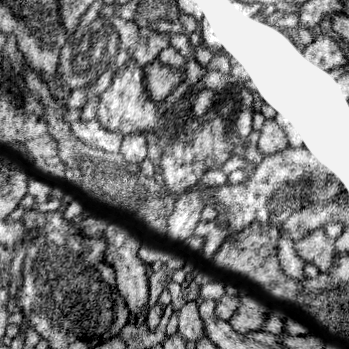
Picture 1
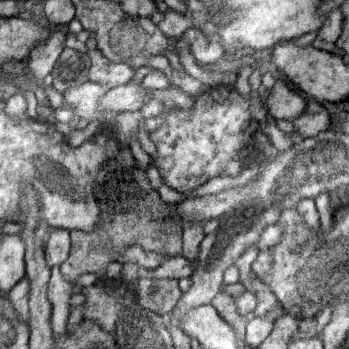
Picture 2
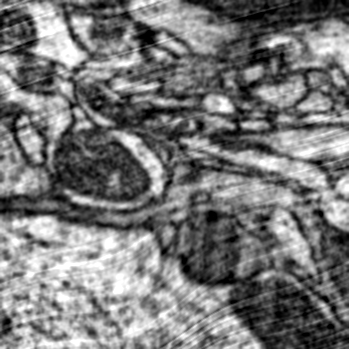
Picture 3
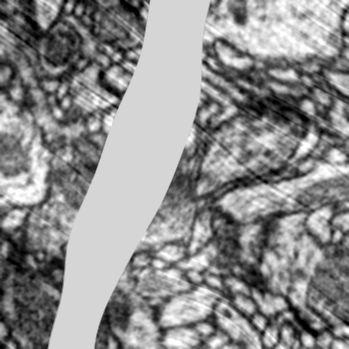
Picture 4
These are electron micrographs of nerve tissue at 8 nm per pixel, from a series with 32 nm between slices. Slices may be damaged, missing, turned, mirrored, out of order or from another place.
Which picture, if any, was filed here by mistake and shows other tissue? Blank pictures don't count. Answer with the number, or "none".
3

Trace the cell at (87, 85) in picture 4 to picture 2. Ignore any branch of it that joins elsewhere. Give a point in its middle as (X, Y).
(81, 101)

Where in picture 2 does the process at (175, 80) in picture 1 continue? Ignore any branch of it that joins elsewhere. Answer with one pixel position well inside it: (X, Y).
(127, 97)

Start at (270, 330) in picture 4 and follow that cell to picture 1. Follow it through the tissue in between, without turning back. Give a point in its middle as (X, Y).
(227, 306)

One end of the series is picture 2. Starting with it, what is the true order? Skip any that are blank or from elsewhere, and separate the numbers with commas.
2, 4, 1

